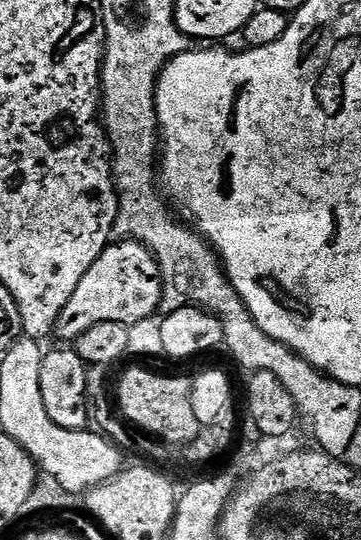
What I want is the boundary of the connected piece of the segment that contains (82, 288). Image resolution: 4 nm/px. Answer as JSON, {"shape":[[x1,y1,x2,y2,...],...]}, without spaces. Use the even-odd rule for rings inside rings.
{"shape":[[135,240,111,242,100,258,92,262,92,270,80,278,80,286,76,286,72,298,68,298,68,306,64,306,53,335,62,339,59,341,73,342,84,334,84,330,100,326,100,322,120,322,127,326,142,324,158,312,161,301,162,275,152,253]]}

